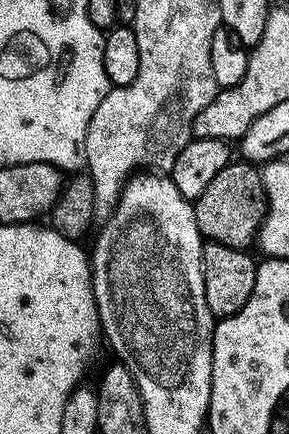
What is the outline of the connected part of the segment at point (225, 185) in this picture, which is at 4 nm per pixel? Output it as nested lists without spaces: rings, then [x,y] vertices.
[[[251,163],[227,165],[218,174],[218,179],[206,187],[206,195],[194,202],[194,208],[198,231],[205,242],[251,250],[257,244],[260,229],[268,217],[268,192],[264,186],[263,172]]]

